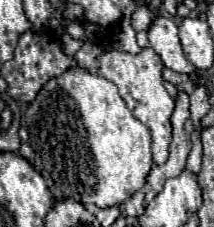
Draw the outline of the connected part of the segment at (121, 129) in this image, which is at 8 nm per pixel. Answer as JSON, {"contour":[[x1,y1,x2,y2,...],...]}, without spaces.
{"contour":[[74,67,64,75,50,79,26,109,26,125,30,131,30,147,36,151,36,155,40,155,44,169,54,179,54,185,62,191,64,197,72,197,84,205,122,205,122,201,130,199,138,189,144,187,152,169,148,127,128,111,126,103,118,95,118,87,112,81,92,75,84,69]]}

